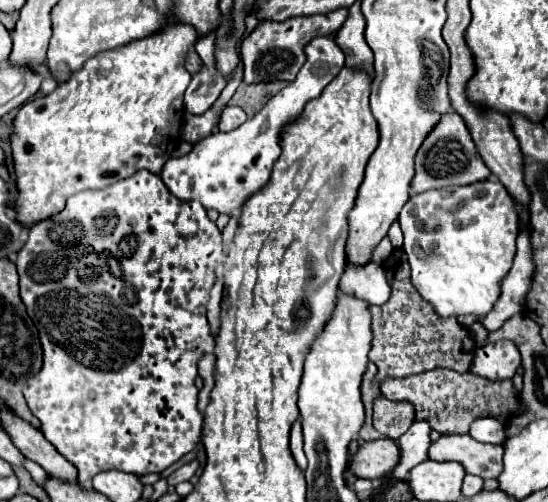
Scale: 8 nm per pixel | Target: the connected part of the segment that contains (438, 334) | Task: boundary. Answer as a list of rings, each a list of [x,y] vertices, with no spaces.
[[[402,248],[390,254],[384,270],[392,270],[388,274],[392,296],[386,304],[368,308],[372,314],[372,334],[374,334],[368,358],[378,366],[378,374],[374,378],[376,386],[380,386],[386,378],[406,378],[434,368],[468,372],[476,344],[468,338],[468,330],[464,330],[452,318],[448,320],[438,318],[432,306],[416,292],[416,288],[410,282],[410,266]]]

